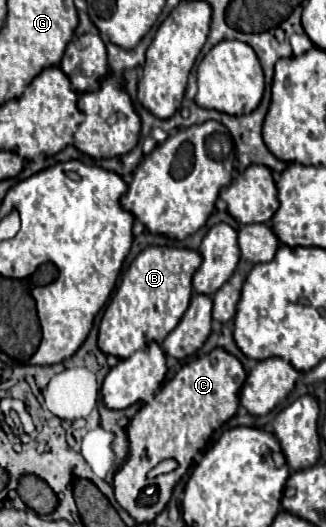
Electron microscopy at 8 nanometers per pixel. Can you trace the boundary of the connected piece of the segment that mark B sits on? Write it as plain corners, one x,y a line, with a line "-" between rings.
147,246
125,270
115,296
103,312
99,326
99,348
109,359
109,370
151,342
163,342
185,314
193,288
191,278
201,266
201,254
191,248

